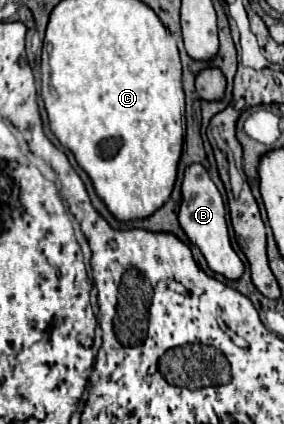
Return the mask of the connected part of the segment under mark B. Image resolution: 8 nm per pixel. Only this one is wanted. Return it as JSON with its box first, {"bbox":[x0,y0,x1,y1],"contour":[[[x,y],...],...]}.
{"bbox":[178,163,244,281],"contour":[[[200,163],[190,165],[184,171],[184,181],[182,181],[182,205],[180,205],[180,213],[178,213],[180,227],[188,235],[190,243],[196,245],[202,251],[210,271],[214,271],[218,275],[224,275],[226,279],[238,281],[242,277],[242,273],[244,273],[244,263],[242,263],[242,259],[236,255],[236,251],[230,245],[230,237],[228,237],[228,227],[226,227],[226,217],[224,215],[226,215],[226,211],[224,211],[222,195],[216,189],[214,181],[210,179],[208,171]]]}

